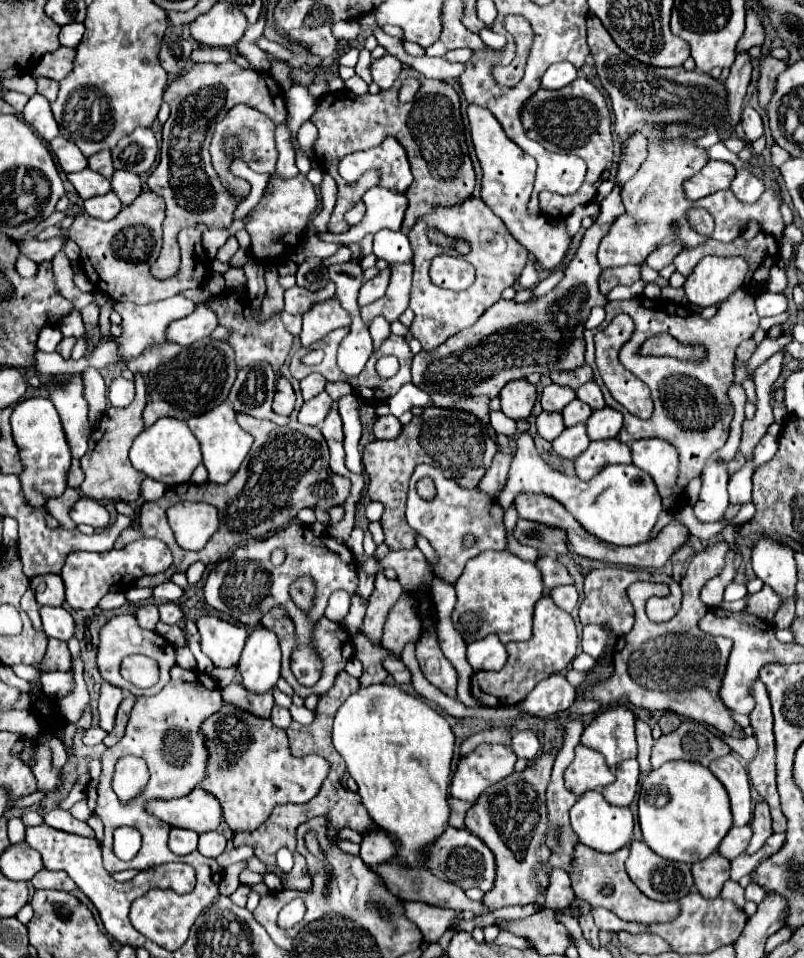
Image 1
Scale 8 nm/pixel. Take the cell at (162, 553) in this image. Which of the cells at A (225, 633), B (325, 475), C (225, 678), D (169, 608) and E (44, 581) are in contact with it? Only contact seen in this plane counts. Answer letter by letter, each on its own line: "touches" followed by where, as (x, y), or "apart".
A: apart
B: touches (169, 551)
C: apart
D: apart
E: touches (63, 585)

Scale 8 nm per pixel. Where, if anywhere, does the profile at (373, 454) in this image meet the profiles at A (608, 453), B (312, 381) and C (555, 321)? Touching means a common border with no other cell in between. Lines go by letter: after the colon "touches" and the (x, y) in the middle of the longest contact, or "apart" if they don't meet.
A: apart
B: apart
C: touches (460, 410)

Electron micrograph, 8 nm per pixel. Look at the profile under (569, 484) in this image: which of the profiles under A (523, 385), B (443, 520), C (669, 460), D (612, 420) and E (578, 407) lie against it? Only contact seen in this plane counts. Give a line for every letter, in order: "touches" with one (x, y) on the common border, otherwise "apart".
A: touches (508, 415)
B: touches (500, 505)
C: touches (653, 481)
D: apart
E: apart

